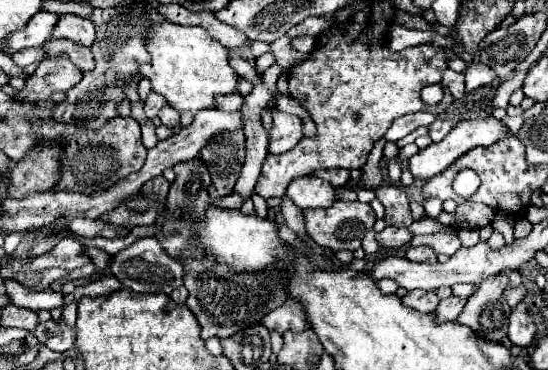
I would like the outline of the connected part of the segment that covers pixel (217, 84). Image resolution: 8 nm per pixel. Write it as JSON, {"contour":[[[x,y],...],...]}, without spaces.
{"contour":[[[169,21],[153,25],[151,31],[147,33],[147,51],[151,55],[151,63],[141,65],[141,75],[147,77],[151,81],[153,91],[163,95],[167,103],[173,105],[179,113],[187,111],[195,115],[201,109],[215,109],[217,95],[231,95],[237,91],[237,83],[241,77],[229,65],[229,51],[219,41],[215,41],[203,27],[185,27],[185,25],[175,25]]]}

